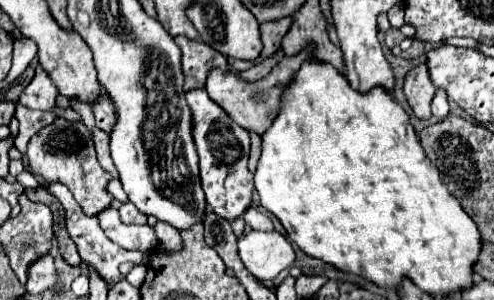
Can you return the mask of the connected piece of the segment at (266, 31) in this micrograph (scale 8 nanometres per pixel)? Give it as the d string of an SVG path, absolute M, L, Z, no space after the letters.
M291 17L267 21L267 23L261 25L261 41L263 41L261 57L263 59L271 57L281 47L281 39L289 31L289 27L291 27Z

